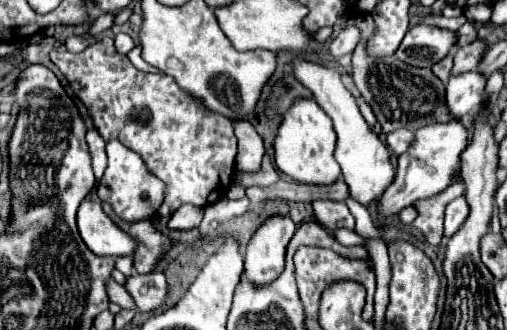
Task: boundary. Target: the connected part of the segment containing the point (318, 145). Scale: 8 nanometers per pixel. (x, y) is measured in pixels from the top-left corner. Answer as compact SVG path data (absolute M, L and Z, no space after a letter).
M300 98L298 102L294 102L294 106L290 106L290 110L284 114L274 140L276 166L292 180L302 184L334 184L342 178L340 166L334 160L334 148L336 138L330 116L314 100Z

